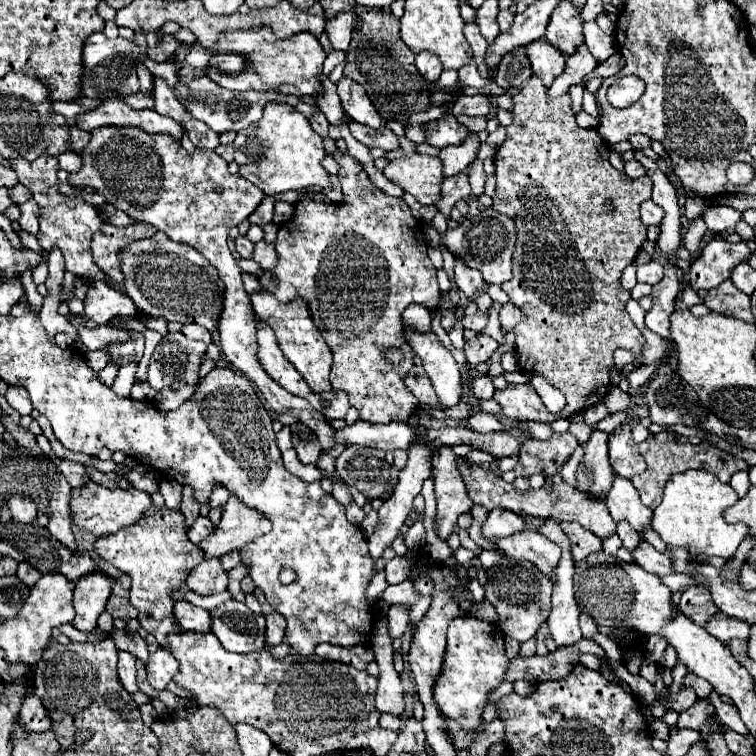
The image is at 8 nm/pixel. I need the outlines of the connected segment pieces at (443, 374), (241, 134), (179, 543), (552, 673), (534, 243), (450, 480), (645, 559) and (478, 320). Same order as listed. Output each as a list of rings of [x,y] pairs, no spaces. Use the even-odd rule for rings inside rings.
[[[406,329],[408,343],[422,359],[422,365],[434,385],[438,401],[442,407],[454,407],[462,399],[462,379],[460,365],[454,361],[452,353],[440,345],[434,333],[418,335]]]
[[[270,101],[264,107],[262,119],[252,123],[248,129],[238,131],[232,145],[236,149],[240,175],[260,187],[266,195],[296,191],[310,185],[332,187],[330,175],[322,167],[322,159],[326,157],[322,137],[312,131],[310,121],[296,111],[294,105]]]
[[[152,507],[152,513],[148,513],[148,517],[140,521],[140,525],[132,525],[132,529],[122,529],[120,533],[98,537],[96,549],[100,557],[108,559],[114,567],[130,573],[130,603],[138,609],[140,625],[156,637],[160,647],[170,649],[168,635],[182,631],[174,615],[176,599],[172,595],[186,583],[188,573],[204,561],[204,553],[200,551],[200,547],[188,541],[188,525],[184,521],[184,515],[180,511]]]
[[[580,639],[574,645],[568,647],[558,647],[556,651],[540,657],[514,657],[512,665],[508,667],[508,681],[548,681],[548,679],[562,679],[562,675],[568,675],[576,665],[578,665],[578,653],[592,653],[598,659],[604,659],[606,653],[604,649],[594,643],[592,639]]]
[[[532,75],[524,87],[512,97],[514,101],[514,107],[512,107],[512,113],[514,113],[514,121],[512,125],[506,127],[506,139],[504,143],[496,149],[496,155],[494,155],[494,165],[496,165],[496,181],[498,181],[498,187],[496,187],[496,195],[494,195],[494,205],[492,209],[498,209],[500,213],[506,213],[508,217],[512,217],[516,221],[516,233],[518,233],[518,239],[516,239],[516,253],[514,253],[514,259],[512,259],[512,269],[514,269],[514,277],[502,285],[502,289],[508,293],[510,301],[514,301],[520,309],[526,311],[526,319],[520,321],[520,325],[514,327],[514,335],[516,335],[516,359],[518,359],[518,367],[520,371],[524,371],[526,375],[540,375],[544,377],[552,387],[560,389],[566,397],[566,407],[556,417],[570,417],[572,413],[578,413],[578,411],[586,411],[588,407],[594,407],[598,405],[608,389],[610,389],[610,371],[612,371],[612,353],[616,349],[628,349],[630,353],[634,355],[640,355],[642,347],[644,347],[644,337],[642,333],[636,329],[636,325],[632,323],[630,315],[626,313],[626,301],[630,299],[630,293],[620,285],[620,275],[624,271],[626,265],[630,265],[634,261],[634,257],[638,255],[644,239],[646,239],[646,229],[640,221],[640,203],[650,199],[650,191],[652,191],[652,179],[648,175],[640,177],[640,179],[626,179],[618,169],[612,167],[612,163],[608,161],[608,153],[610,153],[610,145],[600,137],[600,133],[596,129],[582,129],[578,127],[572,111],[570,111],[570,97],[560,97],[556,101],[548,101],[546,97],[546,87],[544,83]],[[610,199],[614,205],[616,205],[616,211],[614,213],[606,213],[602,209],[604,201]]]
[[[450,447],[436,449],[434,451],[434,493],[438,501],[438,513],[436,513],[436,535],[442,541],[448,541],[448,537],[458,527],[458,517],[468,513],[472,509],[472,499],[466,493],[466,487],[462,483],[460,473],[456,471],[456,455],[450,451]]]
[[[642,541],[642,543],[638,545],[638,549],[636,549],[636,553],[634,553],[634,561],[636,561],[640,567],[644,567],[648,573],[658,575],[658,577],[672,575],[672,571],[674,571],[674,563],[672,563],[666,555],[658,553],[658,551],[656,551],[650,543],[646,543],[646,541]]]
[[[478,309],[474,315],[470,315],[470,317],[464,319],[464,327],[472,329],[476,333],[480,333],[486,327],[486,323],[488,323],[488,313],[482,311],[482,309]]]

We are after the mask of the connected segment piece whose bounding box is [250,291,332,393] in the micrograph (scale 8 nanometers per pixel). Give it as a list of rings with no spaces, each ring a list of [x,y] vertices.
[[[264,291],[254,293],[250,297],[250,301],[252,301],[252,307],[254,307],[256,315],[272,325],[272,329],[276,333],[276,341],[278,341],[284,357],[296,367],[296,371],[304,377],[308,387],[314,393],[332,391],[332,385],[330,385],[330,379],[328,379],[328,373],[330,373],[330,367],[332,367],[332,353],[330,353],[322,333],[312,323],[312,317],[308,313],[308,305],[304,305],[304,301],[300,301],[300,299],[280,303],[270,293],[264,293]]]

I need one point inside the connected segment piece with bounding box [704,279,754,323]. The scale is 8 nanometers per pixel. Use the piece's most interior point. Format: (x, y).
(727, 300)

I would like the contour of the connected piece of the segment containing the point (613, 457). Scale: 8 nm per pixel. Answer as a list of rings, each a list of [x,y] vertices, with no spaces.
[[[630,425],[616,427],[610,433],[608,445],[610,445],[610,465],[616,475],[632,479],[634,475],[646,471],[646,461],[644,457],[640,457],[638,445],[630,433]]]

